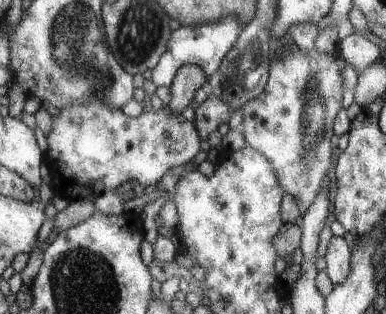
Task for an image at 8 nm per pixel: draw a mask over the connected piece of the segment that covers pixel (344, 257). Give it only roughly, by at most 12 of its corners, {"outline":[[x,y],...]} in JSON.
{"outline":[[343,236],[327,245],[325,271],[342,284],[351,271],[351,250]]}

